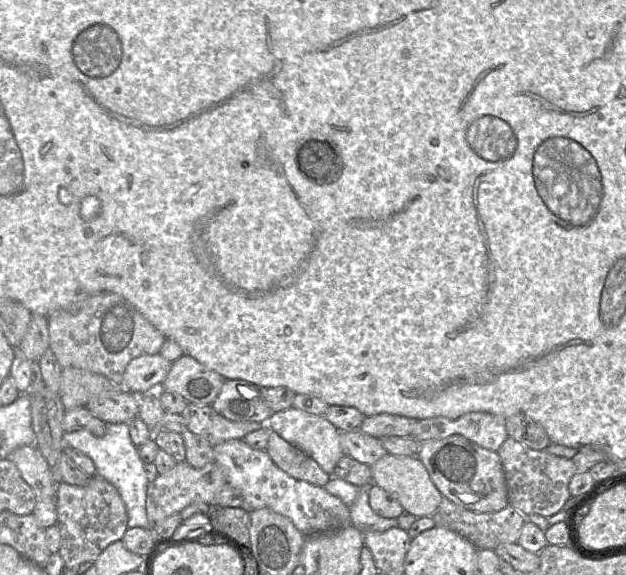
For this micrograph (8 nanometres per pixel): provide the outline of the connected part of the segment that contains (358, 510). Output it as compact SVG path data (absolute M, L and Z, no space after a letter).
M373 484L359 487L359 493L349 507L351 524L358 530L371 529L379 532L397 527L397 518L384 518L377 515L369 505L369 494Z

